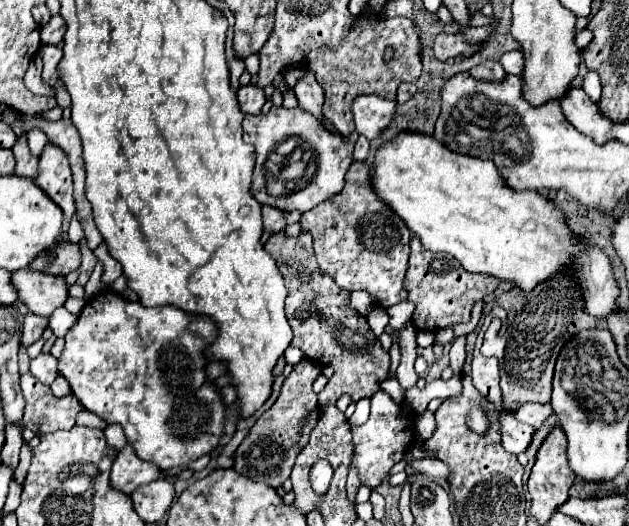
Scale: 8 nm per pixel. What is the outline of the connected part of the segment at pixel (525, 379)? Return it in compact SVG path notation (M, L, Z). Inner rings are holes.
M566 274L550 278L548 282L536 286L530 294L524 294L520 288L498 296L498 304L508 312L508 334L506 334L506 354L500 358L502 374L502 408L504 412L514 414L518 406L526 402L546 404L550 402L552 392L552 374L558 352L562 346L580 330L596 328L598 320L584 312L582 292Z

